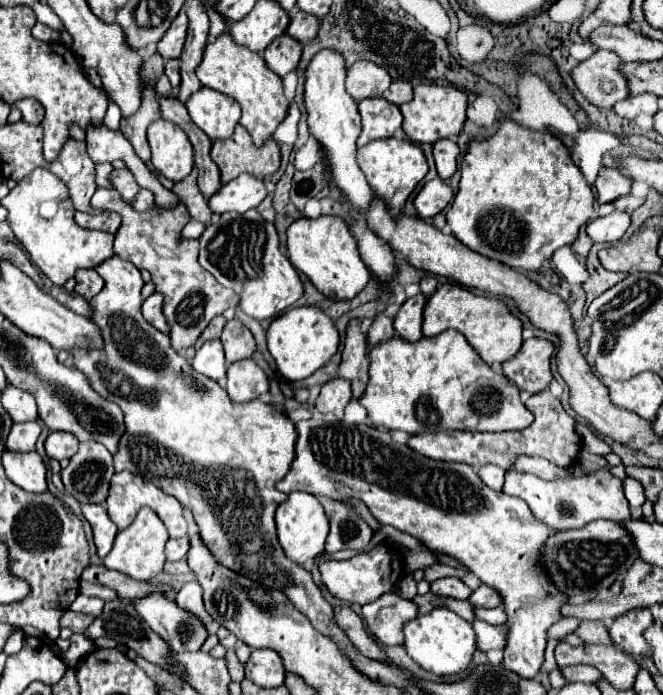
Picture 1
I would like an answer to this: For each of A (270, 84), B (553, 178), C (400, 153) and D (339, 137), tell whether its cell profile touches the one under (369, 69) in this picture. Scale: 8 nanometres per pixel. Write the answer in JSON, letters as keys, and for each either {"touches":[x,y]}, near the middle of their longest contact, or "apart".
{"A":"apart","B":"apart","C":"apart","D":{"touches":[346,88]}}

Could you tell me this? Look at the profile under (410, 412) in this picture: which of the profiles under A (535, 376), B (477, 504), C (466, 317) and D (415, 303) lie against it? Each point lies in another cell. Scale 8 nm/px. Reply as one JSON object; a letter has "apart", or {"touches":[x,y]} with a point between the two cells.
{"A":{"touches":[511,381]},"B":{"touches":[381,427]},"C":{"touches":[465,340]},"D":{"touches":[407,339]}}

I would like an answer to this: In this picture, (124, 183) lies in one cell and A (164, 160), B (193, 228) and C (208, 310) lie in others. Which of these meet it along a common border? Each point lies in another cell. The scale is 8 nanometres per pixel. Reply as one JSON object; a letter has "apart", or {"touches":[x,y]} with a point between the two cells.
{"A":"apart","B":"apart","C":{"touches":[121,197]}}

